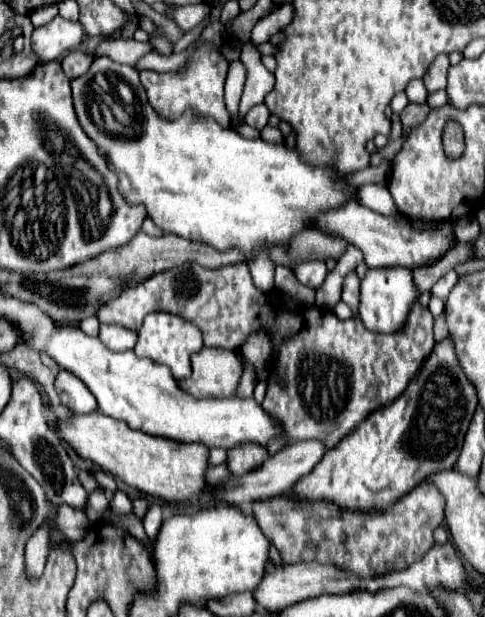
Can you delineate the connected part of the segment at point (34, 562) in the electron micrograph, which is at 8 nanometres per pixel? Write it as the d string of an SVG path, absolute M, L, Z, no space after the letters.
M40 528L26 544L26 572L28 576L42 576L48 554L48 532Z

